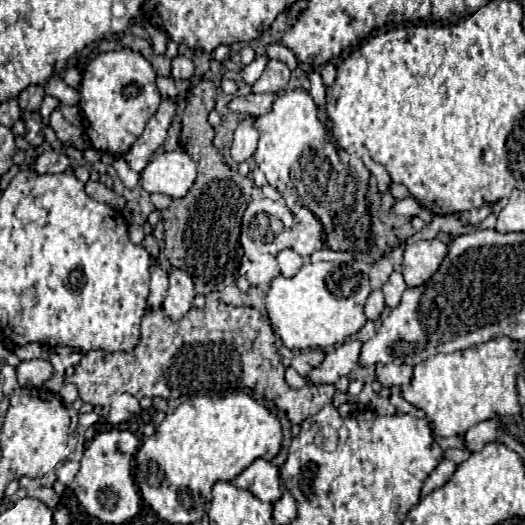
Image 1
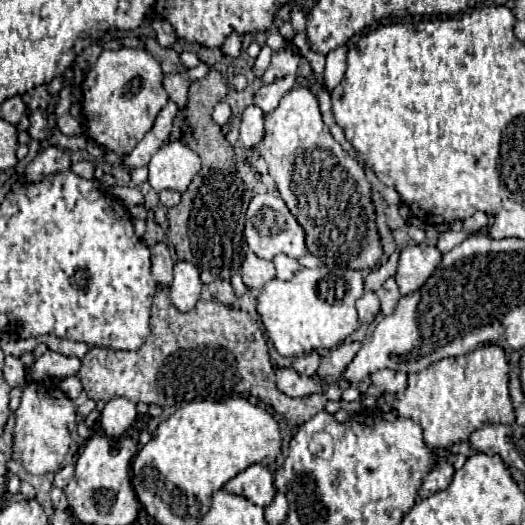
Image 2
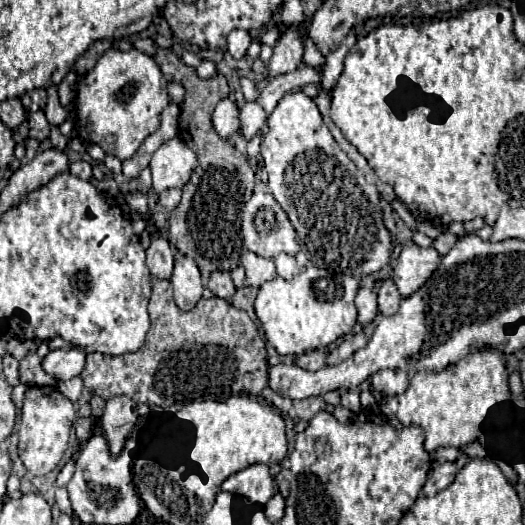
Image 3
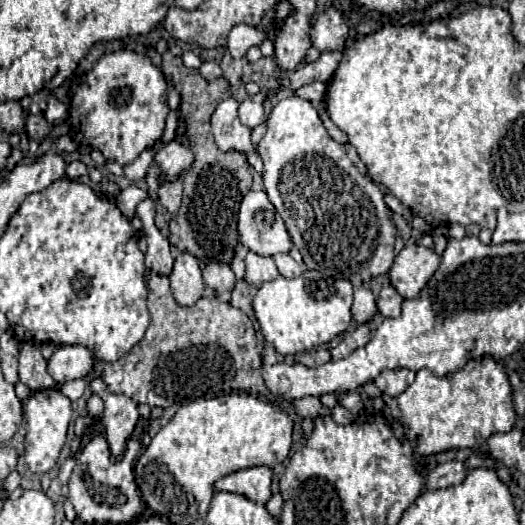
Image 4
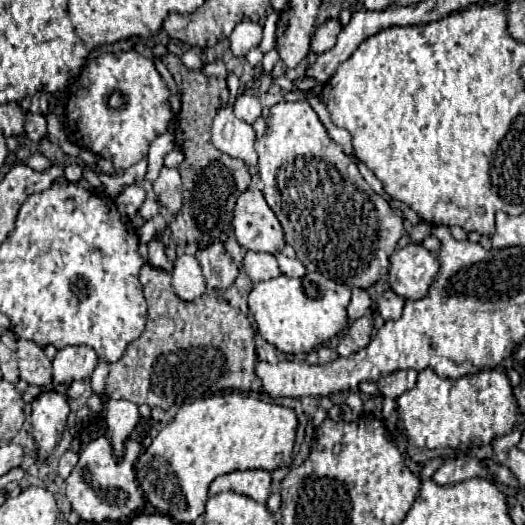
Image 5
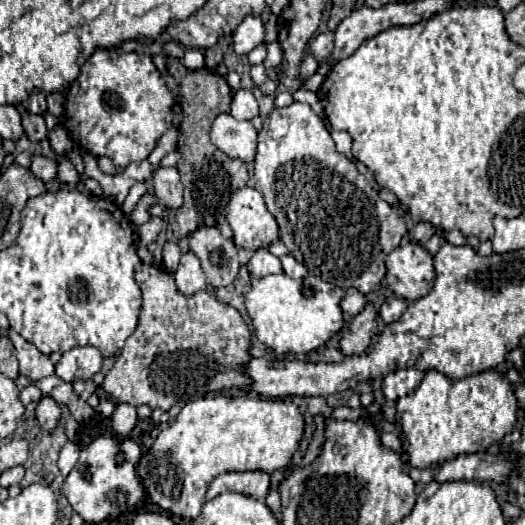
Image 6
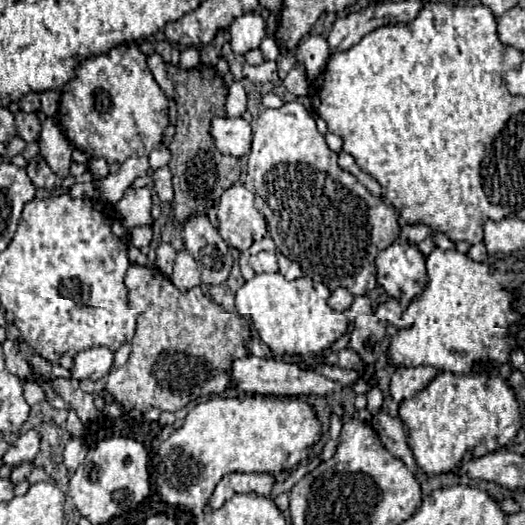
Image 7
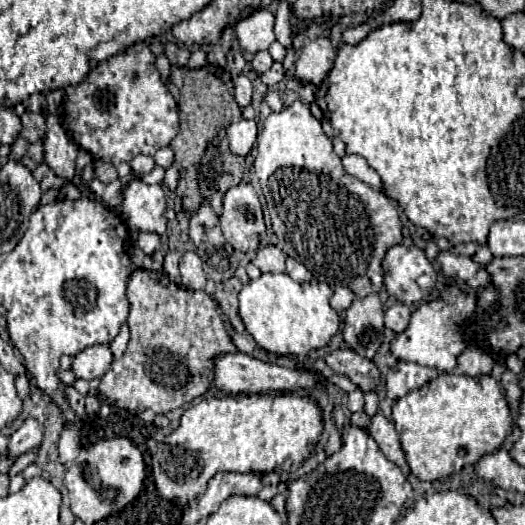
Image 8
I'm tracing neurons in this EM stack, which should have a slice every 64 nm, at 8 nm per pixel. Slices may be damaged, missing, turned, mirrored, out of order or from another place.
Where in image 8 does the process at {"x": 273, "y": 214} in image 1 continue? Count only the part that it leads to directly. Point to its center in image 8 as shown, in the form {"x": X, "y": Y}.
{"x": 243, "y": 221}

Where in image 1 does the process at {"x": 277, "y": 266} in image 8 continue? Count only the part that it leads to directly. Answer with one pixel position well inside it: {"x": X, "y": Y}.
{"x": 262, "y": 269}

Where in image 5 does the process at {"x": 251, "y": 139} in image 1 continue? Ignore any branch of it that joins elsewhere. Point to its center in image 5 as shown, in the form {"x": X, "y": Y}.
{"x": 248, "y": 108}

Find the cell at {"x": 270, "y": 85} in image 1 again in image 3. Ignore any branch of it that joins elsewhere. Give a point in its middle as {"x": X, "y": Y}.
{"x": 288, "y": 56}

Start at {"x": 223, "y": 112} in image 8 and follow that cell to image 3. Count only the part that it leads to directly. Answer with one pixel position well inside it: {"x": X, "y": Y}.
{"x": 207, "y": 226}

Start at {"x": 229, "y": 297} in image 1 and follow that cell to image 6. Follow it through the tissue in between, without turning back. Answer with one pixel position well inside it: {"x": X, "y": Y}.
{"x": 220, "y": 259}

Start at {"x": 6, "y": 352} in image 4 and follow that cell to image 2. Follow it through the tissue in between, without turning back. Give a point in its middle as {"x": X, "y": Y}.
{"x": 15, "y": 372}

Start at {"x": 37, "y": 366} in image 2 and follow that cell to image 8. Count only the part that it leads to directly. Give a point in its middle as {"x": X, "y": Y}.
{"x": 90, "y": 365}

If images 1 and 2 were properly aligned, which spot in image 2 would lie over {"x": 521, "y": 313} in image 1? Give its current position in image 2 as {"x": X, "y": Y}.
{"x": 515, "y": 319}

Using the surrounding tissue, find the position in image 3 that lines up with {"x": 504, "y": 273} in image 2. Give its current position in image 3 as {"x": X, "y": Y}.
{"x": 504, "y": 273}

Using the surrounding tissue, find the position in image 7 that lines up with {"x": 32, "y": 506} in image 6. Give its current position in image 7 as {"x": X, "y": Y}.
{"x": 38, "y": 507}

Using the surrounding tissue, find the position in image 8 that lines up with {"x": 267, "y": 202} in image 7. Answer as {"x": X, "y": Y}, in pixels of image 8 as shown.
{"x": 273, "y": 203}

